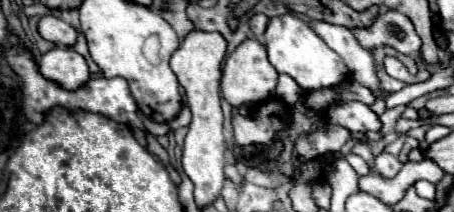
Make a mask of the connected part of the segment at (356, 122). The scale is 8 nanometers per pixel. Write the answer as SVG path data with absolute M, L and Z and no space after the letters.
M337 101L327 109L327 123L341 125L351 132L378 132L381 119L369 109L369 105L359 101Z

